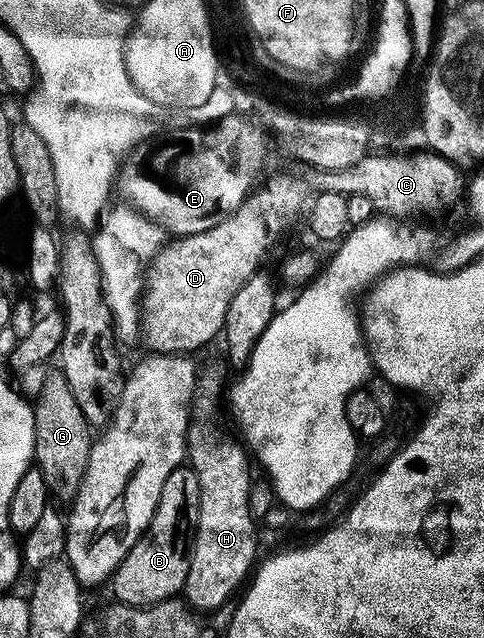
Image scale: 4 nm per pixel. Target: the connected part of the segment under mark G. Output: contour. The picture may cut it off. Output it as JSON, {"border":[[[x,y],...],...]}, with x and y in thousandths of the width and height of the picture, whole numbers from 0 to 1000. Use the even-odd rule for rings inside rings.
{"border":[[[124,585],[95,591],[93,602],[76,619],[76,632],[72,625],[66,641],[72,654],[72,697],[68,699],[72,729],[89,741],[89,754],[97,760],[103,777],[120,790],[149,790],[171,754],[171,741],[180,735],[184,721],[176,688],[188,680],[188,671],[180,654],[171,654],[171,641],[163,641],[163,629],[155,629],[155,616],[147,616],[147,603],[138,603],[132,588]]]}

